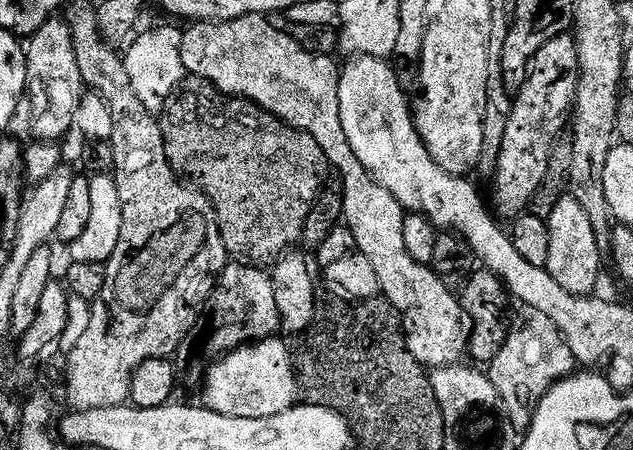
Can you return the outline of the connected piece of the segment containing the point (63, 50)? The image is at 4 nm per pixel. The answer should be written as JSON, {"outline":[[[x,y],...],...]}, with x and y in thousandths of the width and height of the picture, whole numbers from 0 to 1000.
{"outline":[[[81,40],[62,69],[44,82],[39,107],[39,144],[43,147],[43,231],[52,238],[52,293],[60,313],[90,316],[95,302],[103,302],[117,291],[122,271],[122,247],[128,233],[128,216],[136,202],[134,187],[125,164],[125,138],[118,129],[112,67],[101,42]]]}

